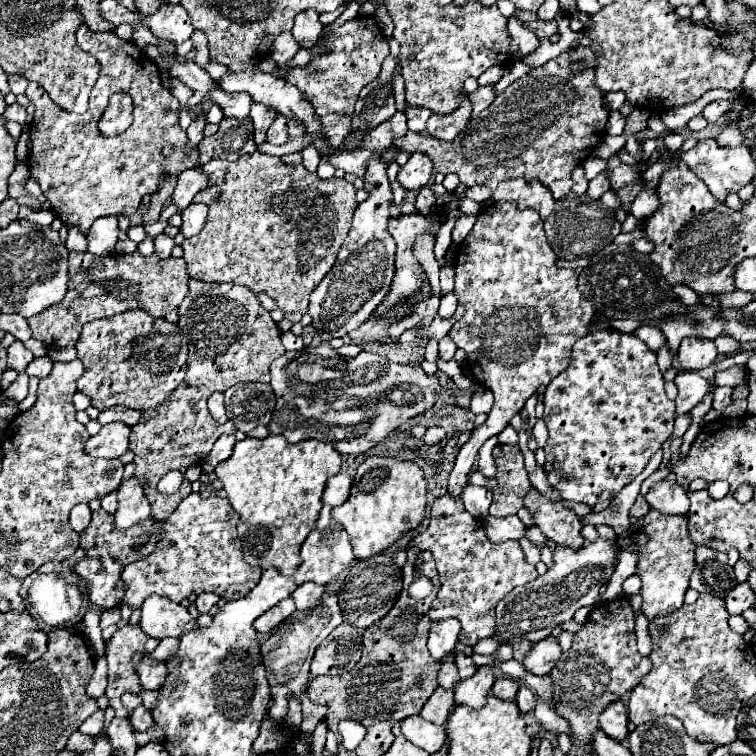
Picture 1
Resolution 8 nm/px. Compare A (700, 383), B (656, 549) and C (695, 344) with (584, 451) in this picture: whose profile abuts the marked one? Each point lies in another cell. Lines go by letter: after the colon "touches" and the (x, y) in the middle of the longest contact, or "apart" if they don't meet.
A: touches (674, 408)
B: apart
C: apart

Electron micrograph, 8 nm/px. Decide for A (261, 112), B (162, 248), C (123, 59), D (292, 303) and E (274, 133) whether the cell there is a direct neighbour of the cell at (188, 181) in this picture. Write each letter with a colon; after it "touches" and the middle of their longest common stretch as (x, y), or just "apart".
A: apart
B: apart
C: touches (186, 169)
D: touches (204, 174)
E: apart

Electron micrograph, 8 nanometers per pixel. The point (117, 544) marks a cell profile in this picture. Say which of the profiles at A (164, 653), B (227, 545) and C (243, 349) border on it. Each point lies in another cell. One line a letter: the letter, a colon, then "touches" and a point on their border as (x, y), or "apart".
A: apart
B: touches (135, 560)
C: touches (156, 519)

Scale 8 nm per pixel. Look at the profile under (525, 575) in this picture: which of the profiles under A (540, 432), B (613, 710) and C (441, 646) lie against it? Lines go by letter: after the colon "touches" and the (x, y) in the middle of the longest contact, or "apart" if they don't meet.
A: apart
B: apart
C: touches (451, 617)

